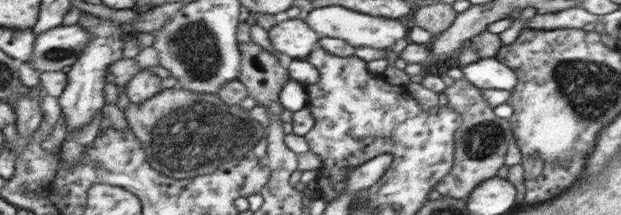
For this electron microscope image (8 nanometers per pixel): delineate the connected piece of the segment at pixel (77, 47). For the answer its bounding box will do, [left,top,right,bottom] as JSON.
[29,26,92,72]

